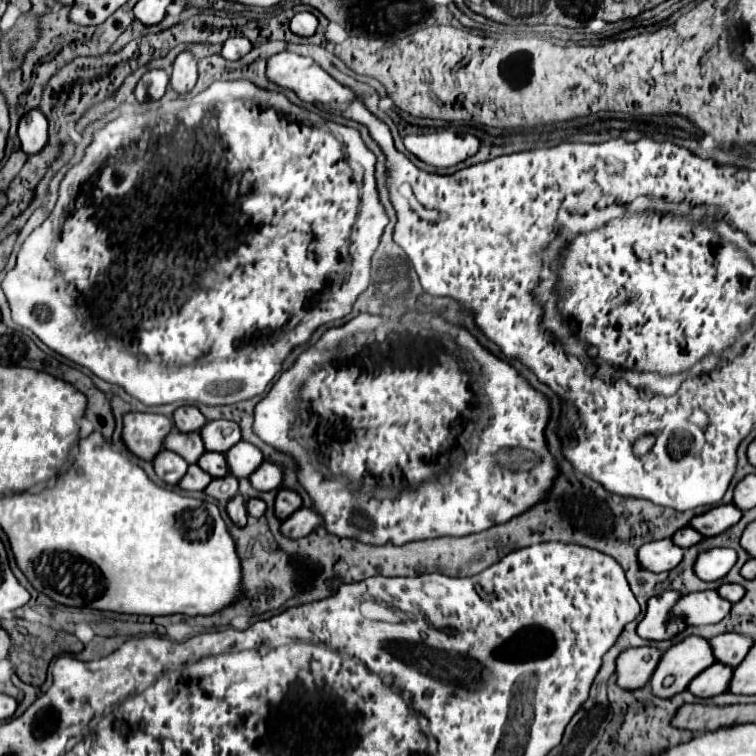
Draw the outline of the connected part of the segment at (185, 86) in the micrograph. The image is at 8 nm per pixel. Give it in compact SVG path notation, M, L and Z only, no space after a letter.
M182 51L174 61L170 87L176 93L190 93L194 89L194 85L196 85L196 77L198 77L196 59L192 57L190 51Z

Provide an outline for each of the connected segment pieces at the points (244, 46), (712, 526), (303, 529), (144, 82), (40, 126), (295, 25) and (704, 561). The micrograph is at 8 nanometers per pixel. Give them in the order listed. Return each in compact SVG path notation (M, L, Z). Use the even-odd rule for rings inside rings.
M236 35L236 37L230 37L230 39L224 43L224 47L222 47L222 57L228 59L228 61L236 61L236 59L244 57L250 49L252 49L252 43L250 43L246 37Z
M718 505L706 513L692 517L688 521L688 525L694 527L694 531L698 531L704 537L714 537L714 535L730 529L732 525L736 525L740 521L740 517L742 517L742 511L738 511L734 505Z
M298 509L286 521L282 521L280 531L290 539L300 539L306 537L320 521L320 515L316 515L312 509Z
M154 69L154 71L148 71L142 75L142 79L138 81L138 85L134 89L134 95L140 103L146 99L156 101L164 95L166 87L168 87L168 75L160 69Z
M34 109L20 119L18 137L22 143L22 151L26 155L34 155L34 153L42 151L42 147L48 141L48 121L42 115L42 111Z
M302 11L302 13L296 13L290 21L290 29L292 33L300 35L300 37L310 37L316 33L316 27L318 27L318 19L308 13L308 11Z
M710 549L710 551L704 551L696 557L694 573L702 581L718 581L732 569L734 563L736 563L736 551Z

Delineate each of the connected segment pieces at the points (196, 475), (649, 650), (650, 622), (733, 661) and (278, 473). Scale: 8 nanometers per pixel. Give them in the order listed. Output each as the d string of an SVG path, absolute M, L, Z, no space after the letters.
M190 465L184 479L180 479L178 487L184 491L202 491L206 489L206 485L212 481L210 475L206 475L198 465Z
M654 647L626 649L616 657L618 687L634 691L650 681L650 673L658 665L660 651Z
M666 591L660 597L652 597L648 601L648 611L646 611L644 619L638 623L636 633L642 639L664 641L664 639L672 639L676 633L684 631L686 625L680 619L670 617L670 609L678 601L678 597L680 597L680 593L676 593L676 591Z
M722 633L710 639L710 647L716 663L728 665L728 667L738 667L738 663L746 657L752 645L754 643L750 637L736 635L736 633Z
M264 461L250 477L248 477L250 485L258 491L272 491L280 485L282 481L282 469L270 461Z

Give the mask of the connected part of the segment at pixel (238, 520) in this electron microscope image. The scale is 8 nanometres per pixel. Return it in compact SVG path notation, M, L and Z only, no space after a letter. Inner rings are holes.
M236 495L234 499L230 499L228 501L228 507L226 507L226 513L228 513L228 517L232 519L232 523L236 523L238 527L244 527L246 525L246 501L240 497L240 495Z

